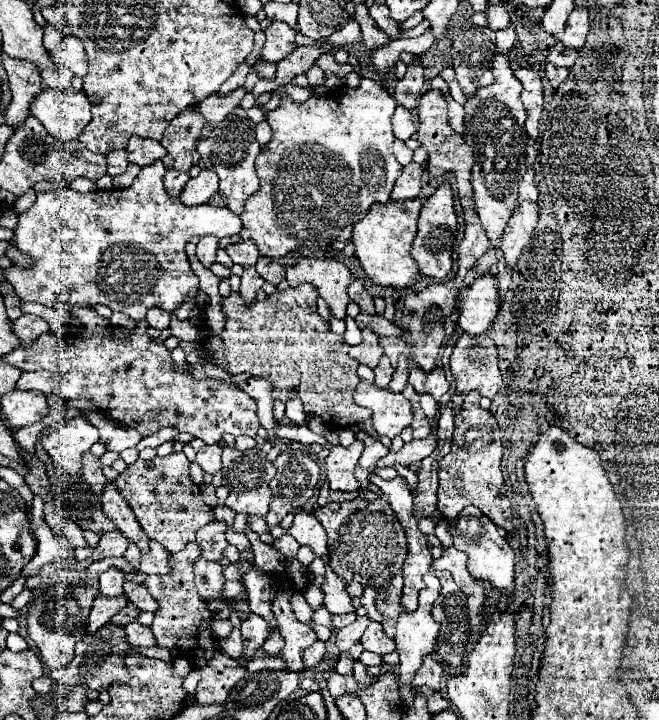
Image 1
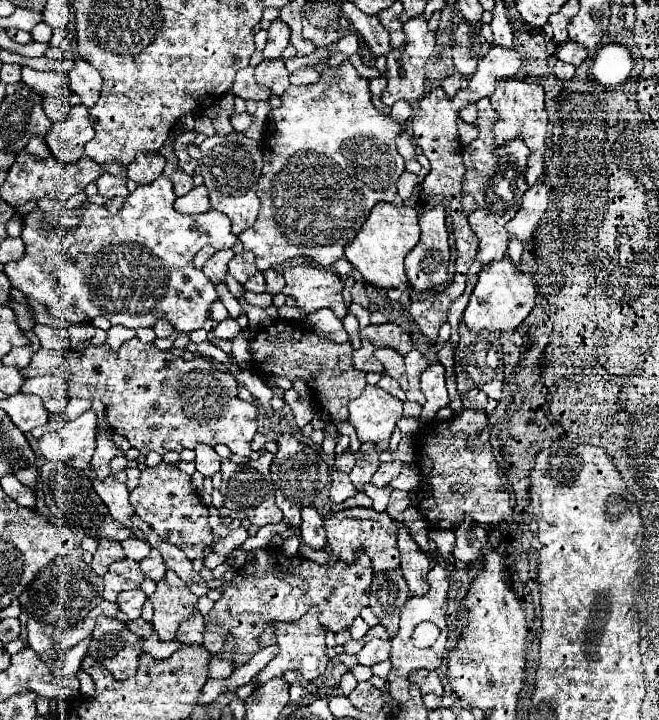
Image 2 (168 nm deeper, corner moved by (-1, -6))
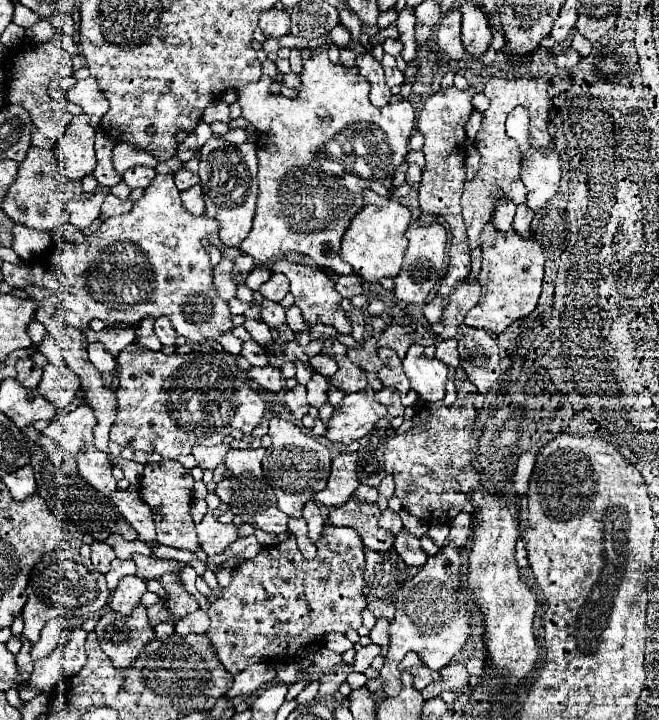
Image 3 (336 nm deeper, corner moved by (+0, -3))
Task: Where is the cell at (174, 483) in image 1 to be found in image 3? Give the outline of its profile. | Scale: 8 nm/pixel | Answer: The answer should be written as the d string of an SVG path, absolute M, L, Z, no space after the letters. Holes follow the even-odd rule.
M176 459L160 461L160 463L148 463L144 467L142 479L140 479L140 495L152 509L152 517L156 521L156 539L160 545L184 549L184 551L198 551L200 543L194 531L192 517L188 513L190 501L192 501L192 485L194 479L186 467L182 467Z

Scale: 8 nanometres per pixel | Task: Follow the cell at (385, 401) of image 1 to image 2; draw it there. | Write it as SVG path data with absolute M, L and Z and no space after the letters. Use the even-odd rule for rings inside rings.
M367 384L363 394L349 402L349 422L355 426L357 436L359 436L361 442L383 442L383 440L389 440L391 434L395 432L397 422L399 422L401 416L403 416L403 402L399 398L391 396L389 392L385 392L379 386Z

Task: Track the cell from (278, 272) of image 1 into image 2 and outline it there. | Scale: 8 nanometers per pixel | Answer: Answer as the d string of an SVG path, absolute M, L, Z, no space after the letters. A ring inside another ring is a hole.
M267 270L267 272L263 272L263 276L265 276L265 284L267 284L269 294L279 294L285 288L285 278L281 272Z

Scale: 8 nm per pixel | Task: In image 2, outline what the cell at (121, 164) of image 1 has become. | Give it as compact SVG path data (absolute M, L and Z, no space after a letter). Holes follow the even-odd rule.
M103 172L101 178L97 180L97 188L99 188L99 194L103 198L113 198L113 196L127 196L129 190L125 186L127 178L125 176L113 176L109 172Z

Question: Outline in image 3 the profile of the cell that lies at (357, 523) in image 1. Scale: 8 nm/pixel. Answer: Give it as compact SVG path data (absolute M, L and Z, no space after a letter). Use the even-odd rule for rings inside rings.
M350 497L344 505L334 507L330 513L330 523L336 527L352 527L362 537L364 547L374 551L390 551L394 535L384 531L380 525L380 509L376 503L360 501Z

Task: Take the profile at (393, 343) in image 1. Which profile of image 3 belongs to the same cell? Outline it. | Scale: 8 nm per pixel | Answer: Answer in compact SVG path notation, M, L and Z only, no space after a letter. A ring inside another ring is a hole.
M378 349L378 357L382 361L382 369L376 373L376 377L382 381L384 387L394 387L396 391L400 391L402 395L410 391L410 383L408 377L402 371L402 361L398 359L398 355L392 349Z

